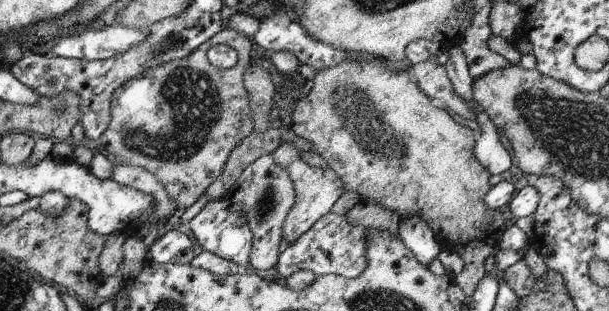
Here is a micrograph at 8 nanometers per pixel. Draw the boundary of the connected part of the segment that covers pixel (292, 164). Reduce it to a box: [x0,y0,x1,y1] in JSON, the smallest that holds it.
[273,143,344,245]

